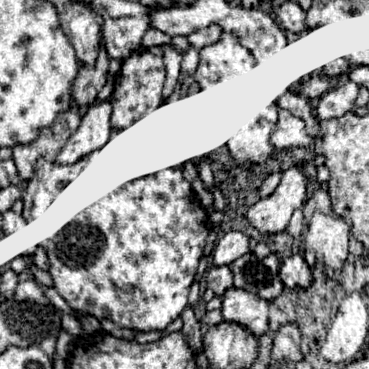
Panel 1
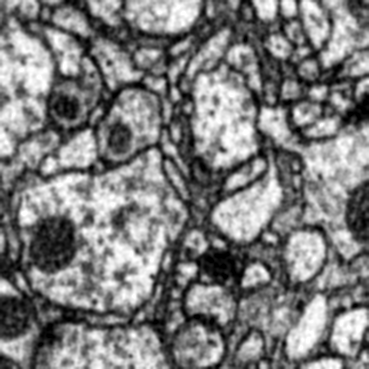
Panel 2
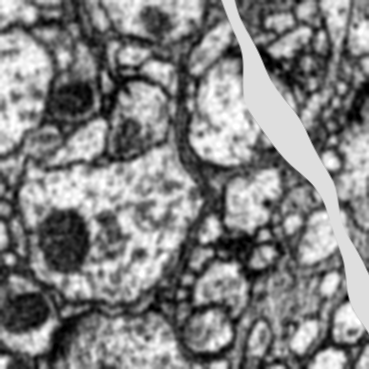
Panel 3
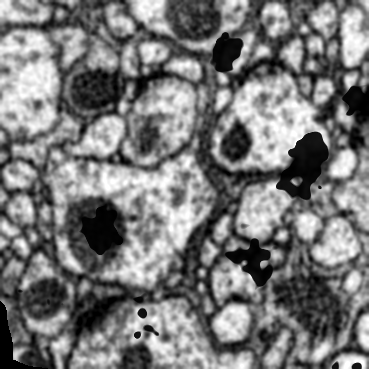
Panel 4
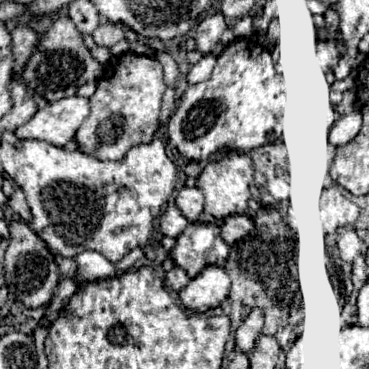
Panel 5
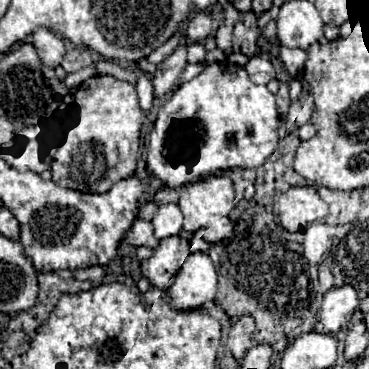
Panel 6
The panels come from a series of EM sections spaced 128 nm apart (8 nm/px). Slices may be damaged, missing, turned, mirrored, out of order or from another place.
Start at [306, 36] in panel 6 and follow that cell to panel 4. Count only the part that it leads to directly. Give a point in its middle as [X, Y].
[356, 34]

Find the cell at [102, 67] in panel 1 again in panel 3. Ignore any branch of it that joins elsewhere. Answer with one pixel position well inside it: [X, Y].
[75, 97]

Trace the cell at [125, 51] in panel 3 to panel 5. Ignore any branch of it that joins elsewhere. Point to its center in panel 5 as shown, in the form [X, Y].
[104, 36]

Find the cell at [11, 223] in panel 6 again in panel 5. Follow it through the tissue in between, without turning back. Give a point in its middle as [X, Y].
[19, 205]

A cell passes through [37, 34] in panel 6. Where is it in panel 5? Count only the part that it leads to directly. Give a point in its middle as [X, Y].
[84, 14]

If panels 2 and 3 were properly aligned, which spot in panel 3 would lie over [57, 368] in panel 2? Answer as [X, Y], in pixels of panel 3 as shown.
[77, 363]

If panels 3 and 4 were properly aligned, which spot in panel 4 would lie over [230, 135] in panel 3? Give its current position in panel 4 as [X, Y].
[269, 130]

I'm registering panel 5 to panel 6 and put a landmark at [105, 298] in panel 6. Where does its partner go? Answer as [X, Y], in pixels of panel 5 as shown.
[119, 278]

